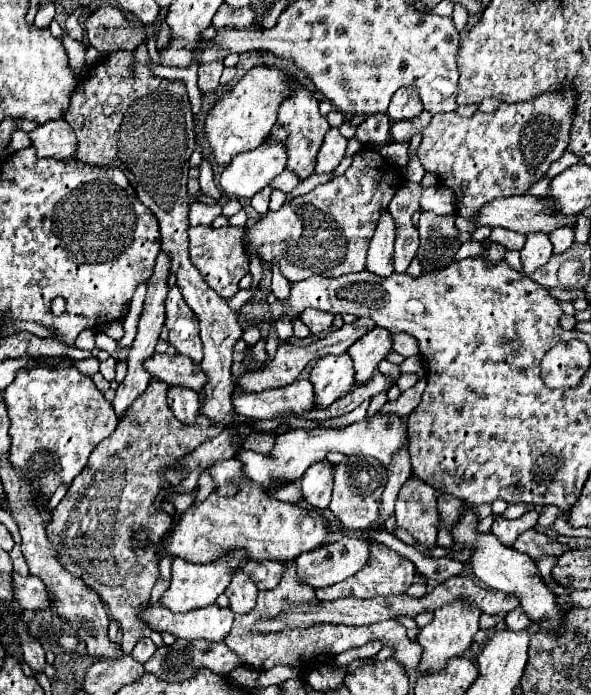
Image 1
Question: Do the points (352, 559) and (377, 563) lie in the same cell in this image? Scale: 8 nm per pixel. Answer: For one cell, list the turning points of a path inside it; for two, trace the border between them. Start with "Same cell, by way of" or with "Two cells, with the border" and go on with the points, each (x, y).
Two cells, with the border (317, 589), (333, 586), (354, 576), (368, 563), (371, 547), (375, 541)

